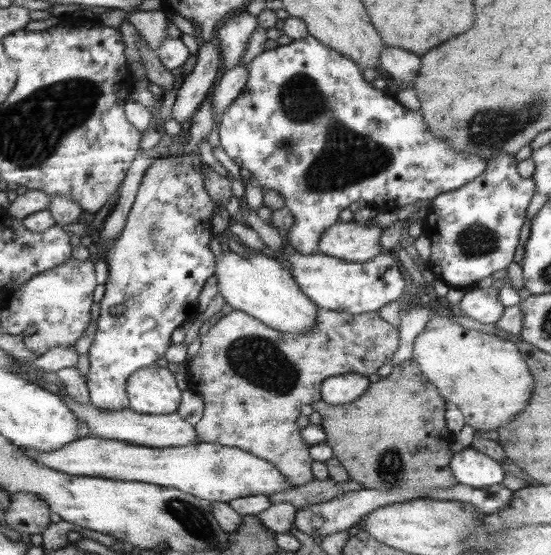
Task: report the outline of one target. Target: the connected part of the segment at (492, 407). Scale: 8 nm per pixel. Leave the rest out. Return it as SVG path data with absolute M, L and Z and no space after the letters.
M437 315L431 317L423 333L413 342L410 360L418 363L426 379L435 387L447 402L453 403L464 416L464 424L468 424L477 432L497 431L511 422L521 413L533 395L535 379L522 359L522 348L518 341L507 339L502 335L483 333L473 329L465 329L449 317Z

